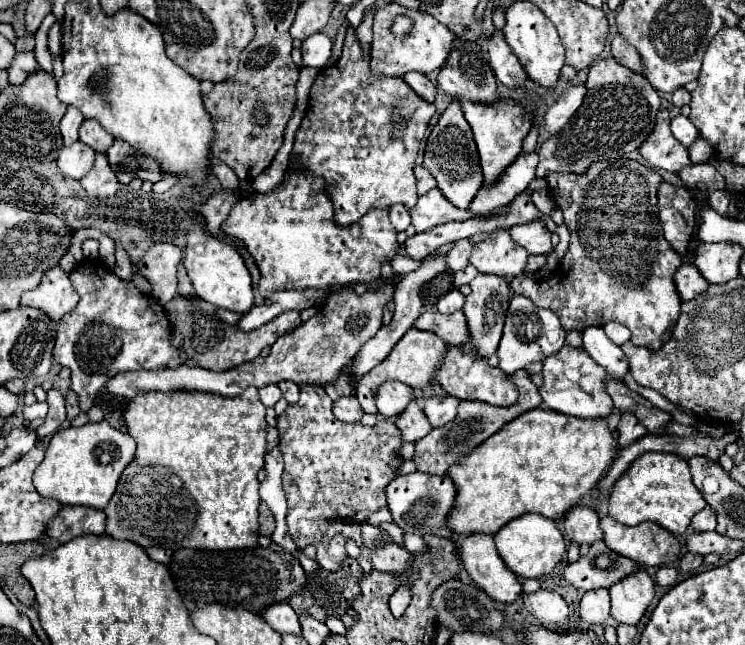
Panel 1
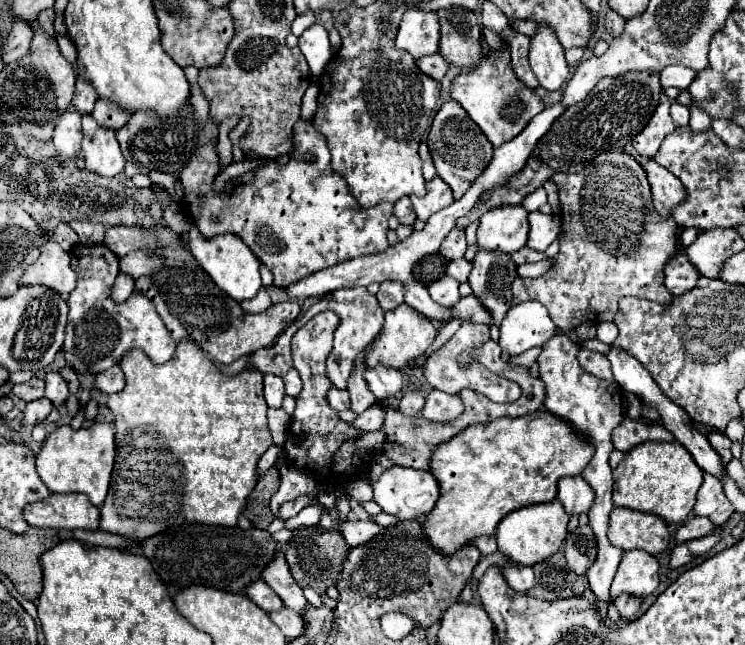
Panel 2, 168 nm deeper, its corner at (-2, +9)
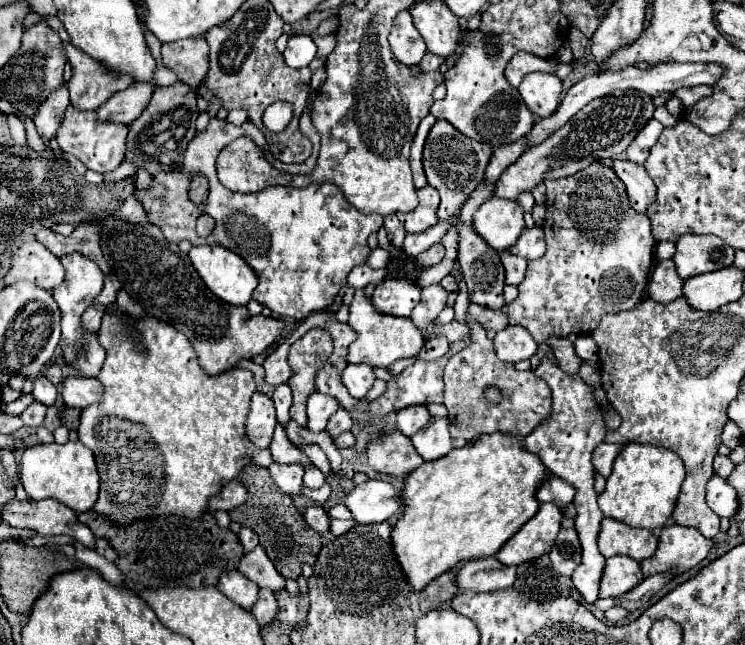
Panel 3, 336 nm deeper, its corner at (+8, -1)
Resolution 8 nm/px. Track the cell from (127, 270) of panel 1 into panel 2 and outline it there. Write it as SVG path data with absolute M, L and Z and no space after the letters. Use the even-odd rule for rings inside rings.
M119 271L117 279L115 279L115 285L113 285L113 291L111 291L113 301L117 301L117 303L125 301L133 291L135 291L135 279L127 277L127 273Z

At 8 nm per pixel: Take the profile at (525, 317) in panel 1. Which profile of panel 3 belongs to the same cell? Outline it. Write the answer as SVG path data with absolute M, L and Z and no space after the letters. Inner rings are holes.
M509 325L501 331L497 331L493 341L495 341L497 357L501 361L509 361L509 363L517 363L521 359L531 359L531 355L535 355L535 351L537 351L535 339L529 335L527 329L519 327L519 325Z

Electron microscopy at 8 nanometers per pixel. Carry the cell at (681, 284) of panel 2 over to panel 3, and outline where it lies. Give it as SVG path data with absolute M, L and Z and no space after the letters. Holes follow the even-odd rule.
M659 261L649 277L647 295L657 303L671 303L681 295L681 283L683 279L677 275L673 261Z

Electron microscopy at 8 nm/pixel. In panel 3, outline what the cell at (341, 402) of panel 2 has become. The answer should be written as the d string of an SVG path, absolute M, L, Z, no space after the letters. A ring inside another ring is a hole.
M313 393L307 401L307 417L309 417L309 423L307 427L315 433L323 431L329 417L339 409L341 405L337 403L337 399L329 397L329 395L321 395L321 393Z

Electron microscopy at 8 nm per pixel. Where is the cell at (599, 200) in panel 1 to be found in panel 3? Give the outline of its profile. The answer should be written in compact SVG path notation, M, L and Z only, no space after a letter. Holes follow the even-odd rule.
M591 163L587 169L565 179L545 179L547 185L547 217L543 223L547 255L529 261L525 281L517 287L519 295L503 311L509 323L525 327L537 343L543 343L549 335L567 337L569 333L591 335L605 313L621 313L641 303L647 277L653 263L655 239L651 235L651 223L647 215L633 211L625 185L603 163Z

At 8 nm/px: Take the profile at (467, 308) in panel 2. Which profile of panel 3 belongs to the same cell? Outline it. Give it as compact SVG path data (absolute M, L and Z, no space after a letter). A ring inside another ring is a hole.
M471 303L469 305L469 313L487 329L487 331L501 331L501 329L505 329L509 323L507 323L507 319L505 319L505 313L501 311L501 309L497 309L497 311L493 311L493 309L489 309L489 307L481 307L481 305L475 305L475 303Z

